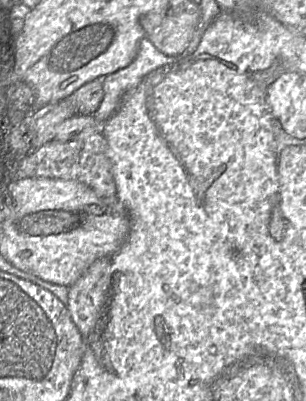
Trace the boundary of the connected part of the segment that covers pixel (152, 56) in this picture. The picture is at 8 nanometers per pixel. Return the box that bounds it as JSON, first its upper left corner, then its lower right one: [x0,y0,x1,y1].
[93,36,181,123]

